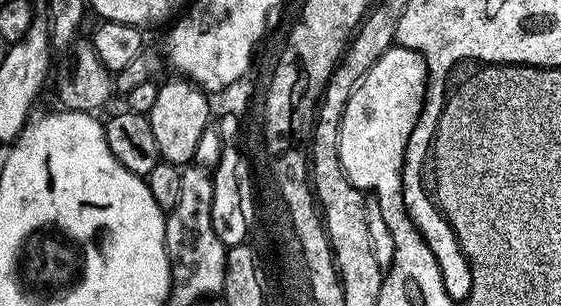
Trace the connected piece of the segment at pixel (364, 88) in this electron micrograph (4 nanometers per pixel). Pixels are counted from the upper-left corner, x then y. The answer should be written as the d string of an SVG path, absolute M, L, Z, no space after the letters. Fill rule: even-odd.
M398 43L391 46L369 67L366 75L359 80L359 85L349 95L349 103L345 103L345 115L339 128L339 154L341 167L356 189L366 191L381 207L381 216L389 227L389 235L393 235L393 263L395 265L439 265L429 251L422 235L416 231L415 224L409 219L407 208L403 206L403 160L407 157L411 136L415 133L415 124L423 113L423 100L427 97L429 74L427 61L420 53L406 49Z

